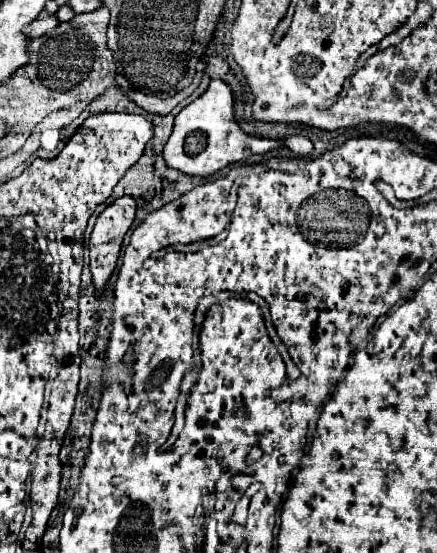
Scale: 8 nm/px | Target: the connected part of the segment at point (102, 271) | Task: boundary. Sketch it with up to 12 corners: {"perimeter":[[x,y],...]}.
{"perimeter":[[130,196],[114,200],[90,236],[90,272],[104,294],[124,234],[136,214]]}

